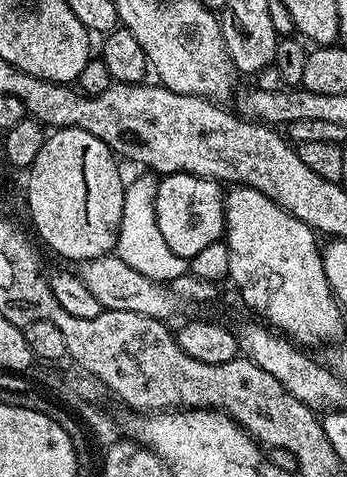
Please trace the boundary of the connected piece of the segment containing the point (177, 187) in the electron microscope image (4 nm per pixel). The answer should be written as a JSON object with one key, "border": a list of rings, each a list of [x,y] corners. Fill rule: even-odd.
{"border":[[[170,173],[157,183],[155,219],[168,247],[181,257],[199,255],[202,247],[222,240],[225,231],[225,193],[222,186],[207,177]]]}

